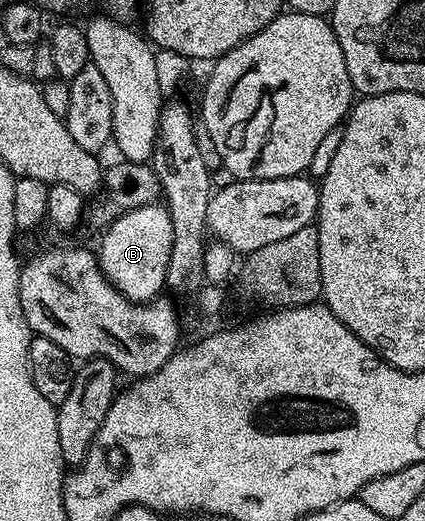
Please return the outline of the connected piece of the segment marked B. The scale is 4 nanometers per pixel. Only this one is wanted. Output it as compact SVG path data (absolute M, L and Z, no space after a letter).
M164 206L136 207L134 211L128 211L104 228L102 235L105 236L101 239L101 251L99 250L101 271L116 291L123 293L133 303L148 303L150 299L158 298L166 290L165 274L167 261L171 261L173 230L171 217Z

